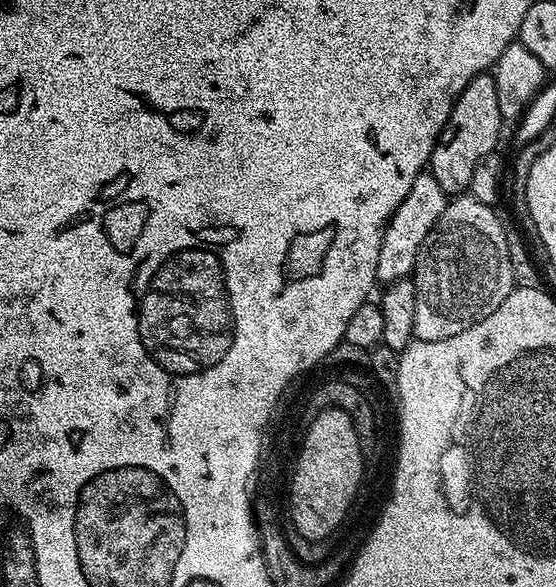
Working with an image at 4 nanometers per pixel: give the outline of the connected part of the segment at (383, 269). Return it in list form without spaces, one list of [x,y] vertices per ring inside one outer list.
[[[422,174],[414,178],[414,186],[410,186],[410,194],[402,198],[402,206],[398,206],[398,210],[394,210],[394,214],[388,220],[382,238],[382,250],[378,250],[376,279],[381,285],[387,286],[393,284],[395,280],[407,280],[411,277],[412,269],[416,266],[418,250],[422,242],[426,242],[438,218],[442,218],[442,210],[446,210],[449,199],[431,174]]]

